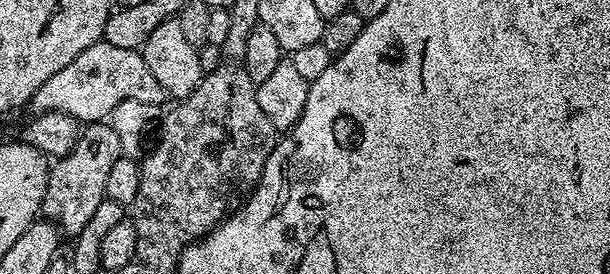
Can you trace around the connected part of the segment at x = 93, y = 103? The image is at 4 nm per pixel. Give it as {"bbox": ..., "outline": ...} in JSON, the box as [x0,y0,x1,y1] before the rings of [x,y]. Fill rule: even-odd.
{"bbox":[31,43,167,122],"outline":[[[107,43],[92,44],[75,58],[59,74],[51,74],[39,90],[35,90],[31,101],[34,113],[62,112],[71,114],[82,122],[101,122],[120,106],[124,100],[134,100],[134,105],[148,106],[151,104],[164,105],[167,93],[155,74],[147,70],[147,62],[135,48],[111,46]]]}

